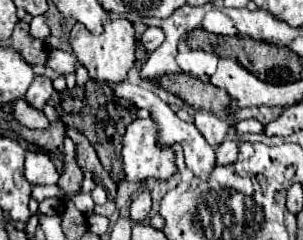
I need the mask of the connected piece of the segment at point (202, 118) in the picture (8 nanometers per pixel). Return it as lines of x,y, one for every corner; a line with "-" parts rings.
198,110
194,114
194,124
202,132
202,136
206,138
206,142
210,146
218,146
228,132
228,120
222,120
206,110

